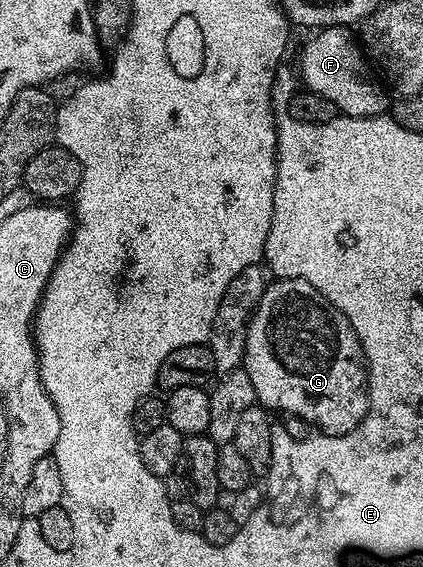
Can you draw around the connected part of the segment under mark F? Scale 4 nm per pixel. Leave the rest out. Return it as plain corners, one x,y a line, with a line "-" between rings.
322,27
310,34
313,36
301,51
301,79
305,82
302,84
308,90
319,93
319,97
327,97
340,114
360,119
384,116
386,88
381,88
377,84
378,76
369,72
366,52
358,36
351,32
349,27

